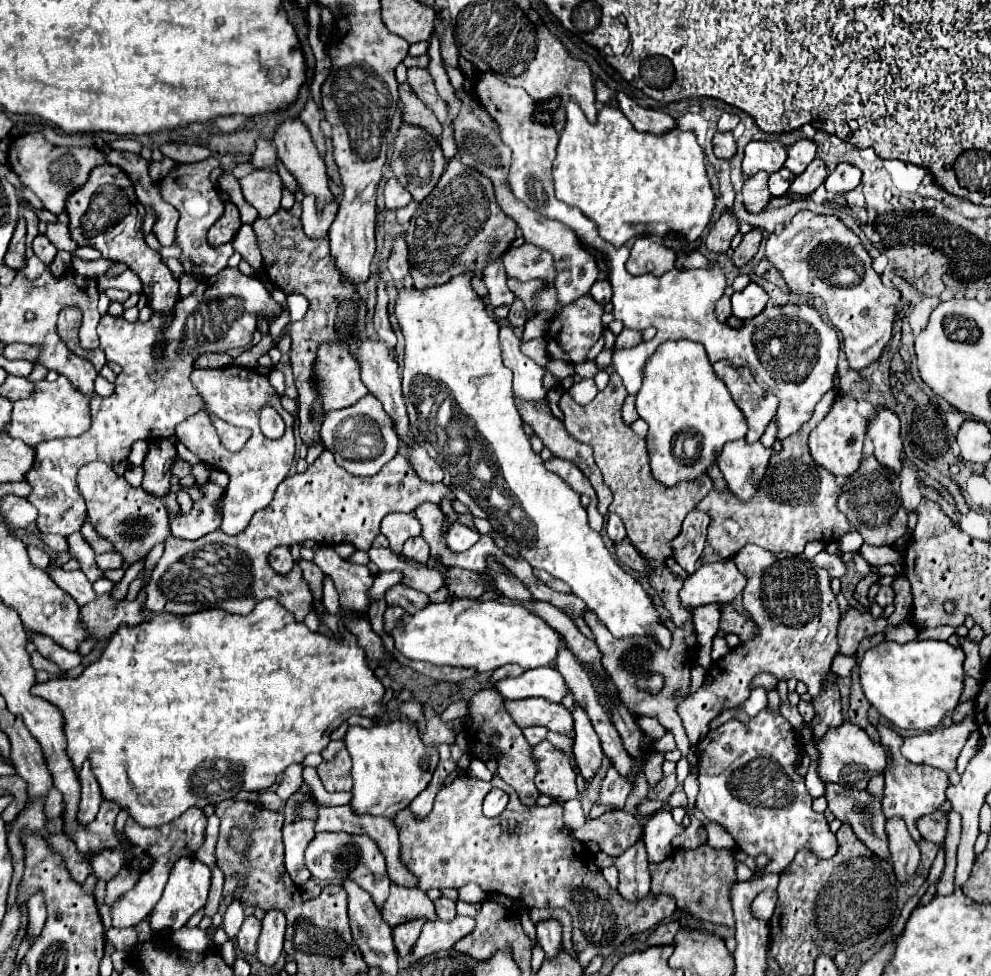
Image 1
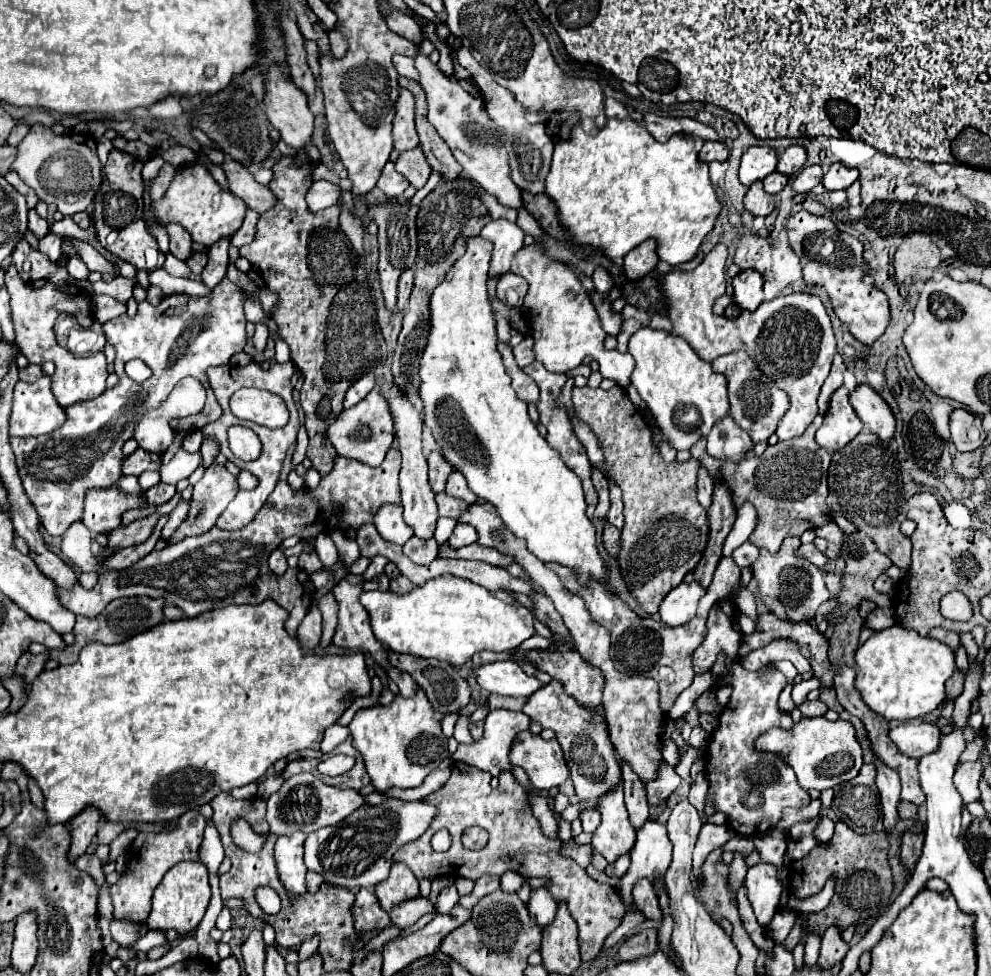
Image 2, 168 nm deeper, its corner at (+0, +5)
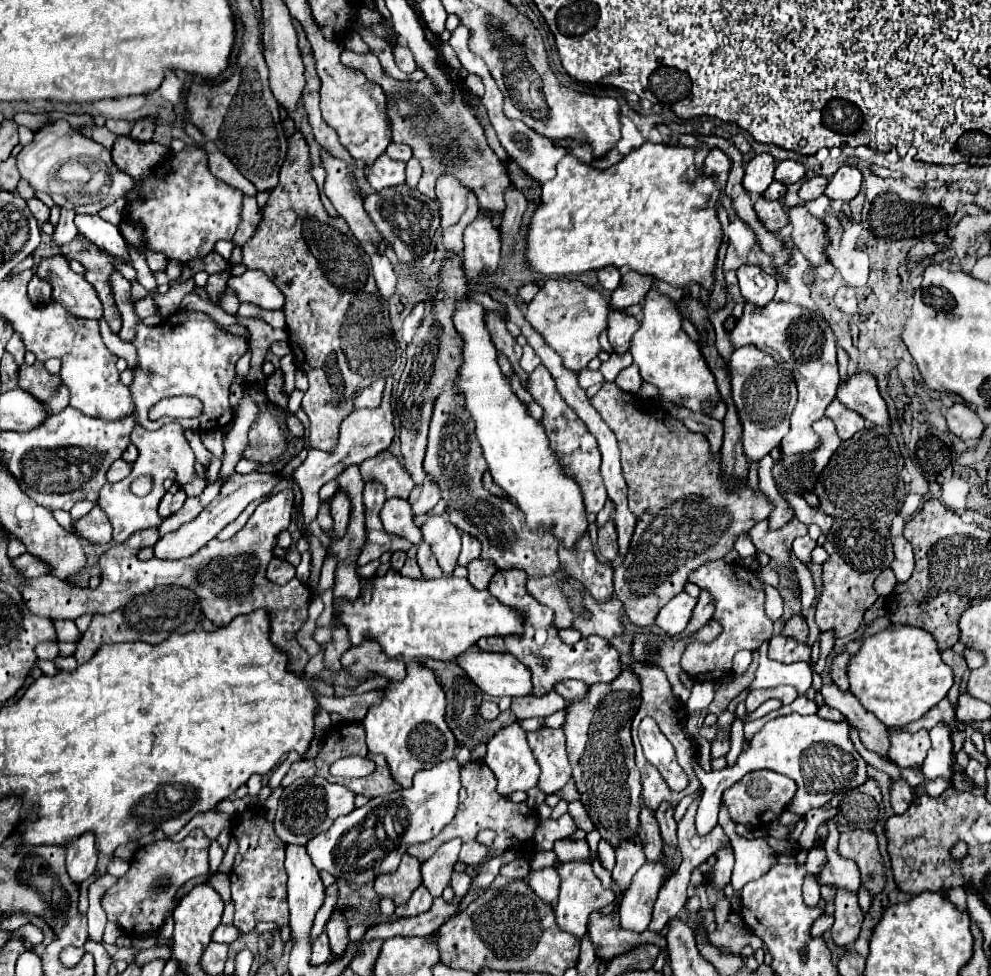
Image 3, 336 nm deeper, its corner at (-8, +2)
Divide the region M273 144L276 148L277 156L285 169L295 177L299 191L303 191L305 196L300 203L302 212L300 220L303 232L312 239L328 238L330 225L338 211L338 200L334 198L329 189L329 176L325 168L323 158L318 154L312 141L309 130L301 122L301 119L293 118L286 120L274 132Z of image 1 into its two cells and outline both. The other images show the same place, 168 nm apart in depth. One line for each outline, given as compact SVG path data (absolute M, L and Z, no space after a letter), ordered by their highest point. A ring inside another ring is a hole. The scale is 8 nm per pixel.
M293 118L286 120L274 132L273 144L276 148L277 156L285 169L295 177L299 191L303 191L304 196L313 196L316 200L316 211L322 214L327 205L335 200L331 189L329 189L329 176L325 168L323 158L318 154L312 141L309 130L301 122L301 119Z
M309 195L304 198L300 203L302 206L300 220L303 232L312 239L328 238L330 225L338 211L338 200L335 199L333 203L325 207L322 214L318 214L315 197Z

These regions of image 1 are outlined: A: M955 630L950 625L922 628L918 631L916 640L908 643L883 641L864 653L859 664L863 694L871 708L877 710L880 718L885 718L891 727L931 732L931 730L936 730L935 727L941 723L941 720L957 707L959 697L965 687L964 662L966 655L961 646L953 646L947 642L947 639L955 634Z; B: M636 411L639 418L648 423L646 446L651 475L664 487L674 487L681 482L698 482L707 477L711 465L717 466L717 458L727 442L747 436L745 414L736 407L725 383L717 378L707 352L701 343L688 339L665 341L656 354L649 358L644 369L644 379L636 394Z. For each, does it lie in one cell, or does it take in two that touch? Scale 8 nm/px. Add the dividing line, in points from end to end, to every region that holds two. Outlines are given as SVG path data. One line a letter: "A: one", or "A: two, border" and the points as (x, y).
A: two, border (916, 640), (932, 638), (946, 641)
B: one

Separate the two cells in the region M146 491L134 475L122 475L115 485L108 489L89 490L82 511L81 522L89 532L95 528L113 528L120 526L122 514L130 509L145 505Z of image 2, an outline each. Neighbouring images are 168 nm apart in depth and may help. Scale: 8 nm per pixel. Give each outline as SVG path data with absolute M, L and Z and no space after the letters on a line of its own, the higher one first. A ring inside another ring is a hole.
M122 475L118 478L115 485L117 489L124 495L133 495L133 497L139 497L139 499L146 499L146 491L140 486L140 481L137 476L134 475Z
M114 485L108 489L92 489L85 497L80 521L87 526L89 532L95 532L95 528L116 529L125 511L144 505L145 500L124 495Z

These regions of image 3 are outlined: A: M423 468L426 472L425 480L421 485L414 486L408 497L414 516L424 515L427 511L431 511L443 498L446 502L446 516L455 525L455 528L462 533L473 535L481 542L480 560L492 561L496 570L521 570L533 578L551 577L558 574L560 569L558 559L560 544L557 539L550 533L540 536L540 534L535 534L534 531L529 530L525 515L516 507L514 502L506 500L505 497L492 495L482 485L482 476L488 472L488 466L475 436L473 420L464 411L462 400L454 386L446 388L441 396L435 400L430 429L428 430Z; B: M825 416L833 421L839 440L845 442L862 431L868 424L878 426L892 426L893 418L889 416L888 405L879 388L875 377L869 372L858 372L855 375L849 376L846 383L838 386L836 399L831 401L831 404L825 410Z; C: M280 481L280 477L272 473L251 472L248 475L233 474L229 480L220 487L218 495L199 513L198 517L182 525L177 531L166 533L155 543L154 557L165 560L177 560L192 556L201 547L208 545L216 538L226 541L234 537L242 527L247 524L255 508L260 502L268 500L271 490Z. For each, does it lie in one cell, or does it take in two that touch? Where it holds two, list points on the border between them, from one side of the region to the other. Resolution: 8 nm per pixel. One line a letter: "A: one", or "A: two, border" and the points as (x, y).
A: two, border (426, 476), (430, 476), (436, 482), (442, 497)
B: two, border (836, 399), (856, 411), (868, 423)
C: two, border (267, 496), (260, 496), (253, 500), (216, 537)

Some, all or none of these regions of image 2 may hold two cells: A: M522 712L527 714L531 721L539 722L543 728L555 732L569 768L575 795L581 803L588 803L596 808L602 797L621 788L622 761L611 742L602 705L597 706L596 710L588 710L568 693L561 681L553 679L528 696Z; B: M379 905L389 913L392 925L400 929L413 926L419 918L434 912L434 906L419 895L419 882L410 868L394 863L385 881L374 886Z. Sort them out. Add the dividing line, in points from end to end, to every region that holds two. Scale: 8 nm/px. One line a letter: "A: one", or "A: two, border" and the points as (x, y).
A: one
B: two, border (419, 896), (401, 901), (388, 912)

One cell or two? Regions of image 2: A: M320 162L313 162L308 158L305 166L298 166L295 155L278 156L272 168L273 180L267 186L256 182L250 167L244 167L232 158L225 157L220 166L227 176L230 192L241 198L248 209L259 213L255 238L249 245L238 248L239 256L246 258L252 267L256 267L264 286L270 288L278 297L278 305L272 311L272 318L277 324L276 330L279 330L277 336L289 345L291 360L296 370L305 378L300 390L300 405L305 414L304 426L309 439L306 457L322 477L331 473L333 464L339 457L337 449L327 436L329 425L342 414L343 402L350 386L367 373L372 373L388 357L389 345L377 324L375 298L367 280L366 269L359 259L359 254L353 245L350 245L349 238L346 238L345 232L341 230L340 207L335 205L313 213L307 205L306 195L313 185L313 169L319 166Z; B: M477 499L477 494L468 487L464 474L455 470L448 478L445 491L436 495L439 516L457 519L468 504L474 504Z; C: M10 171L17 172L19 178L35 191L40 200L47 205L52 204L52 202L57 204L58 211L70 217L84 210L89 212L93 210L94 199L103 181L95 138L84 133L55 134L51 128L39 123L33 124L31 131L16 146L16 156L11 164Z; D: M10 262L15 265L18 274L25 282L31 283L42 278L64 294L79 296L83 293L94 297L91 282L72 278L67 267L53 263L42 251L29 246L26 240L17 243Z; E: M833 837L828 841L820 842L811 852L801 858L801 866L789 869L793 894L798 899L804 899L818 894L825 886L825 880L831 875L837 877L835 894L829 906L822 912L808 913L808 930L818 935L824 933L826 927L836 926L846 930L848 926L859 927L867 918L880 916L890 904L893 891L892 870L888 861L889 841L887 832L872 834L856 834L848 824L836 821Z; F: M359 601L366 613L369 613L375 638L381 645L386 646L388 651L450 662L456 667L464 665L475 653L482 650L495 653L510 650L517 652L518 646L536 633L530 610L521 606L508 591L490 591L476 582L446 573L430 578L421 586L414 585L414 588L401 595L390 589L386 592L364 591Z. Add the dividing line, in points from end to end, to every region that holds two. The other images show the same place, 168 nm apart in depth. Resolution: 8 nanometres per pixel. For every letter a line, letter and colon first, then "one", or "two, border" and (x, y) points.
A: two, border (267, 185), (275, 198), (275, 202), (259, 215)
B: two, border (444, 491), (450, 495), (460, 497), (467, 505)
C: one
D: one
E: one
F: one

